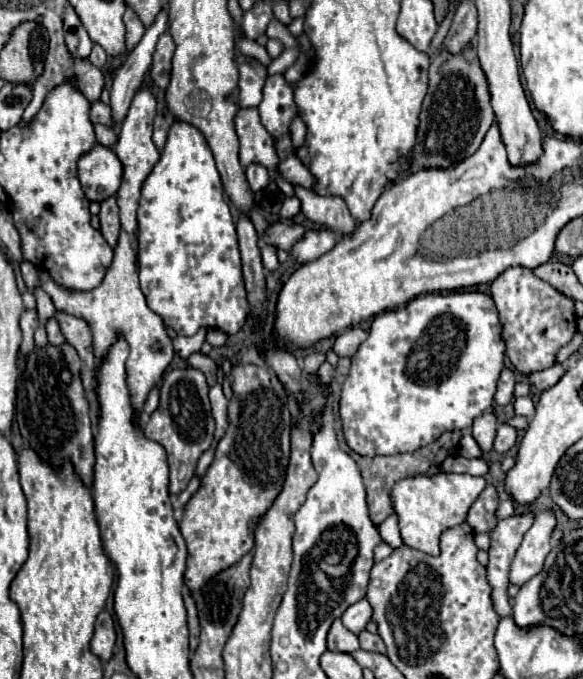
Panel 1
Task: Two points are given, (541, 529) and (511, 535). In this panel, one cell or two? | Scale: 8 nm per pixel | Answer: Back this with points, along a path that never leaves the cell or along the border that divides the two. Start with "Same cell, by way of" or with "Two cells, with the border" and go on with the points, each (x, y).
Two cells, with the border (510, 583), (511, 563), (515, 558), (519, 545), (521, 545), (523, 535), (533, 525), (534, 516)

